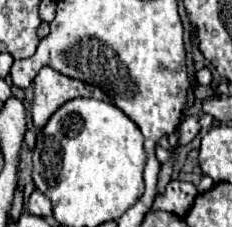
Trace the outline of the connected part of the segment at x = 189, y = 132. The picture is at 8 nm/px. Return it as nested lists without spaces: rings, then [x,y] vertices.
[[[191,116],[191,118],[183,120],[183,122],[179,124],[179,128],[177,128],[177,134],[179,134],[179,146],[189,144],[189,142],[197,136],[199,128],[201,128],[201,126],[199,126],[199,118],[197,118],[197,116]]]

